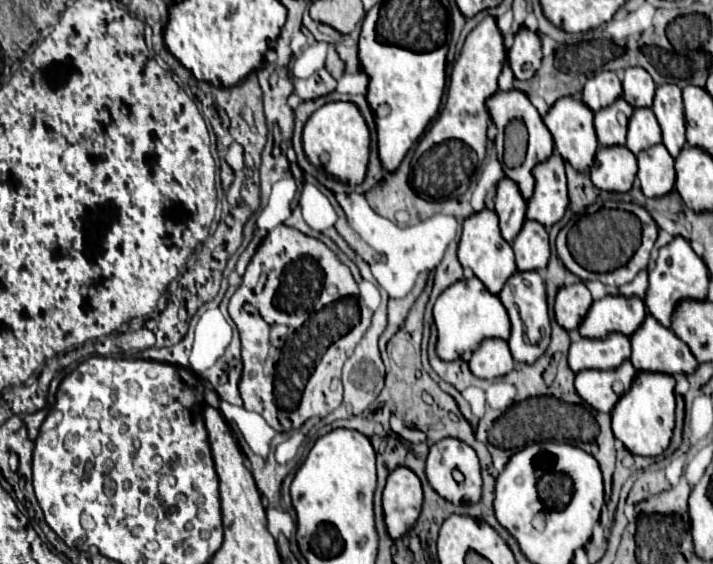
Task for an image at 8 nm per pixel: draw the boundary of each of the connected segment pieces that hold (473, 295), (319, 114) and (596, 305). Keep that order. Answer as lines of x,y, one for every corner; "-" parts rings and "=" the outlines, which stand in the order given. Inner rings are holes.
470,277
450,285
434,303
434,323
438,327
436,339
436,355
442,361
456,361
466,353
478,349
484,339
504,339
510,337
510,319
500,303
500,299
482,285
480,279
=
326,103
306,121
302,131
302,147
312,165
316,165
318,155
328,155
326,173
336,181
346,185
360,185
366,177
366,165
370,155
370,131
354,103
=
604,297
594,301
578,333
588,339
604,339
610,333
630,337
646,319
646,305
638,297

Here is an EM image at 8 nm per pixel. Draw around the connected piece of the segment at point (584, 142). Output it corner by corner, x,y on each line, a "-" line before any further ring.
564,97
564,101
556,101
556,105
552,105
544,117
544,125
550,129
558,153
580,173
588,173
598,149
592,119
594,119
592,111
582,101
572,101
572,97

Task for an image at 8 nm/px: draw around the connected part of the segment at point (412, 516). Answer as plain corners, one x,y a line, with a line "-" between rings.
406,467
394,469
388,475
382,501
388,535
392,539
404,537
416,523
422,509
422,487
418,477

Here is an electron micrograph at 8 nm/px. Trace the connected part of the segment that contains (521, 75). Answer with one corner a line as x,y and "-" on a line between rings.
520,29
516,33
514,45
508,51
508,63
516,79
532,79
534,73
540,69
542,51
540,51
540,39
538,33
532,33
528,29

